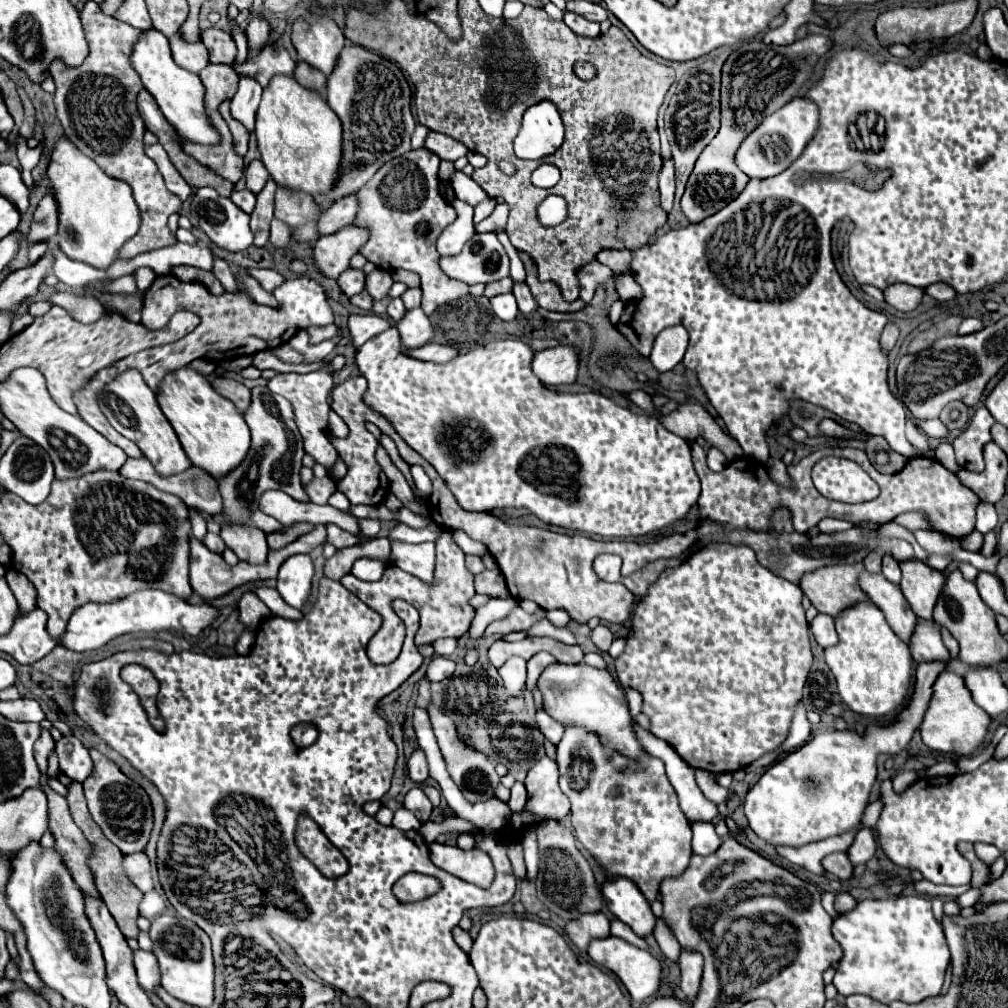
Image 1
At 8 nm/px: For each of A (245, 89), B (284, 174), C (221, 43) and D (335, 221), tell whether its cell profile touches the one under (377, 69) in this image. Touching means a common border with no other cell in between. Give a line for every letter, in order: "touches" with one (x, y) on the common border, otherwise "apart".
A: apart
B: touches (342, 147)
C: apart
D: touches (340, 198)

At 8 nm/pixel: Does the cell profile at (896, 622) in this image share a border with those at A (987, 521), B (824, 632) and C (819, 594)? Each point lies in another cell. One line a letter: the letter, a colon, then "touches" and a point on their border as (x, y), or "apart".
A: apart
B: apart
C: touches (862, 588)

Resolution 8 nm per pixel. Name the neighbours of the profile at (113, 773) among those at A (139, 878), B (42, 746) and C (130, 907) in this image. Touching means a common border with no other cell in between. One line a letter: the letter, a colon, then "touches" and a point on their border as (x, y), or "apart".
A: touches (134, 852)
B: apart
C: touches (98, 824)

